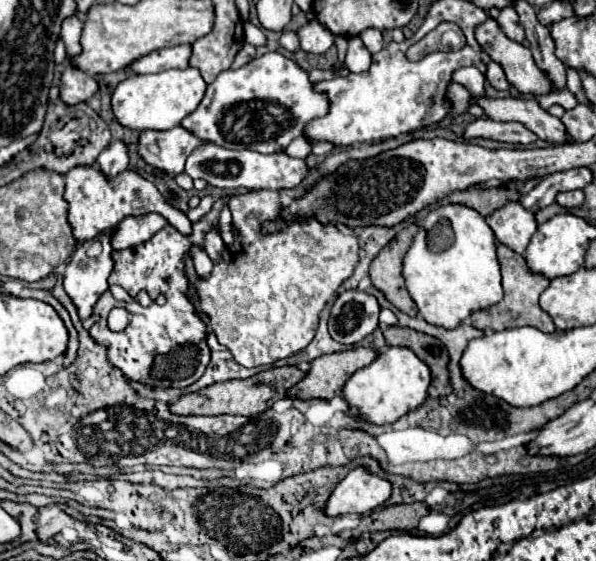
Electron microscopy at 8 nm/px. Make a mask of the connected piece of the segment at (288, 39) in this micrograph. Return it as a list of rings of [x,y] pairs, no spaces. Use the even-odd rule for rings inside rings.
[[[284,31],[282,37],[280,37],[280,45],[288,51],[298,51],[300,45],[298,45],[298,35],[296,31]]]

